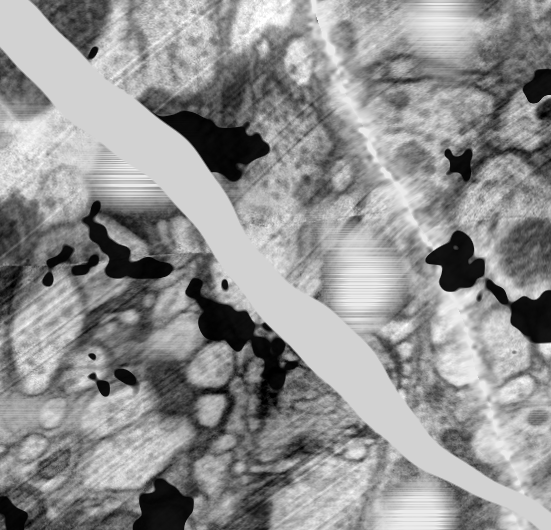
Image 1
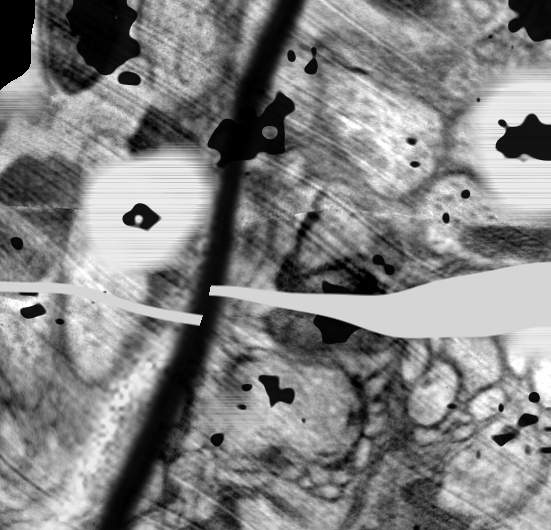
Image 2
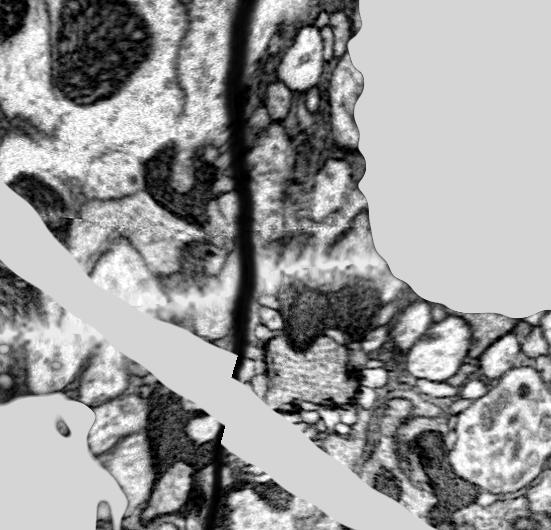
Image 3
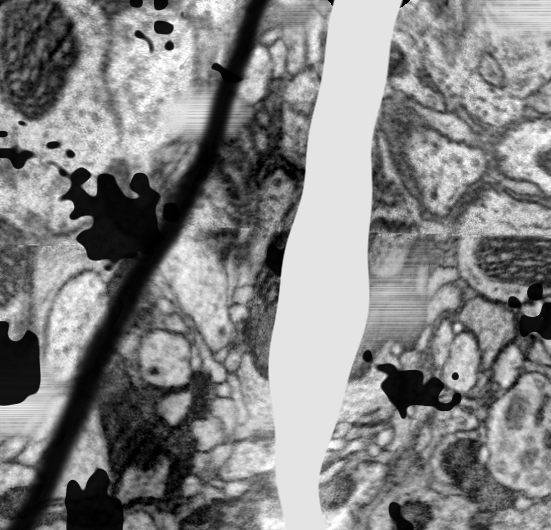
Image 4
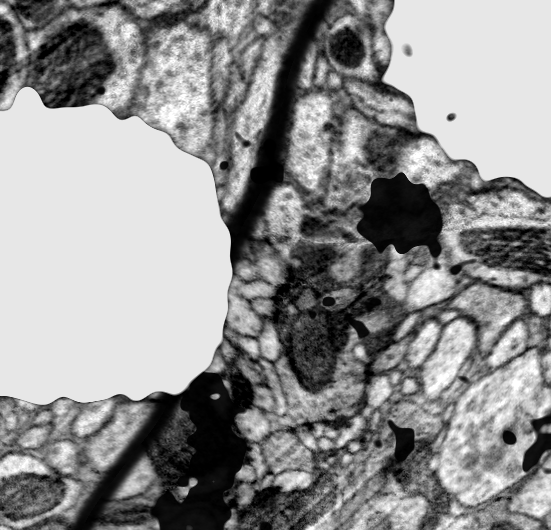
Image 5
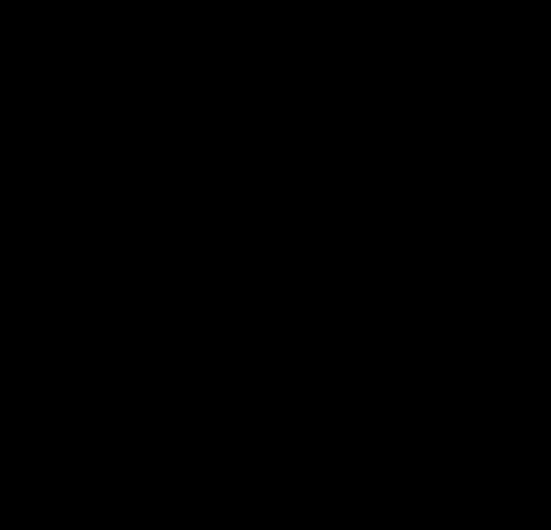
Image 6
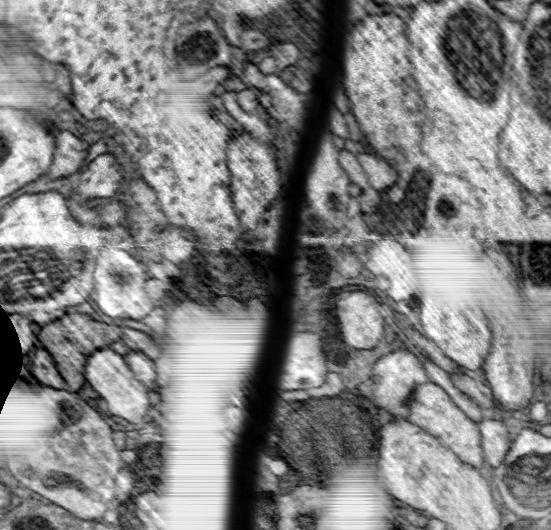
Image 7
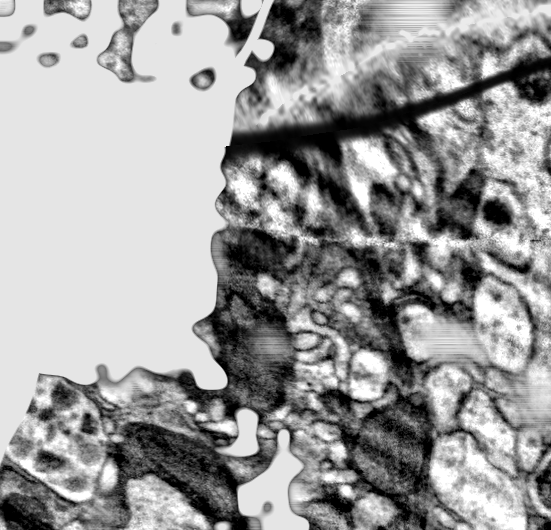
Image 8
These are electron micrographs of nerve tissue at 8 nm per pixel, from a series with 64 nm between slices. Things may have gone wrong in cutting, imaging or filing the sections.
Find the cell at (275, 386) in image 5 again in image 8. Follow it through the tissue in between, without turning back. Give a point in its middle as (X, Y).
(311, 377)

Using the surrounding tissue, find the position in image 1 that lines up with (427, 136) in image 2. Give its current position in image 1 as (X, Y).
(478, 123)

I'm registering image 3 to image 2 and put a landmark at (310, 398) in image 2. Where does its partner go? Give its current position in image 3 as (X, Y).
(312, 363)

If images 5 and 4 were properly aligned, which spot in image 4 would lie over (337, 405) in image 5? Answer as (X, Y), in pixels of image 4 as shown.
(370, 403)

